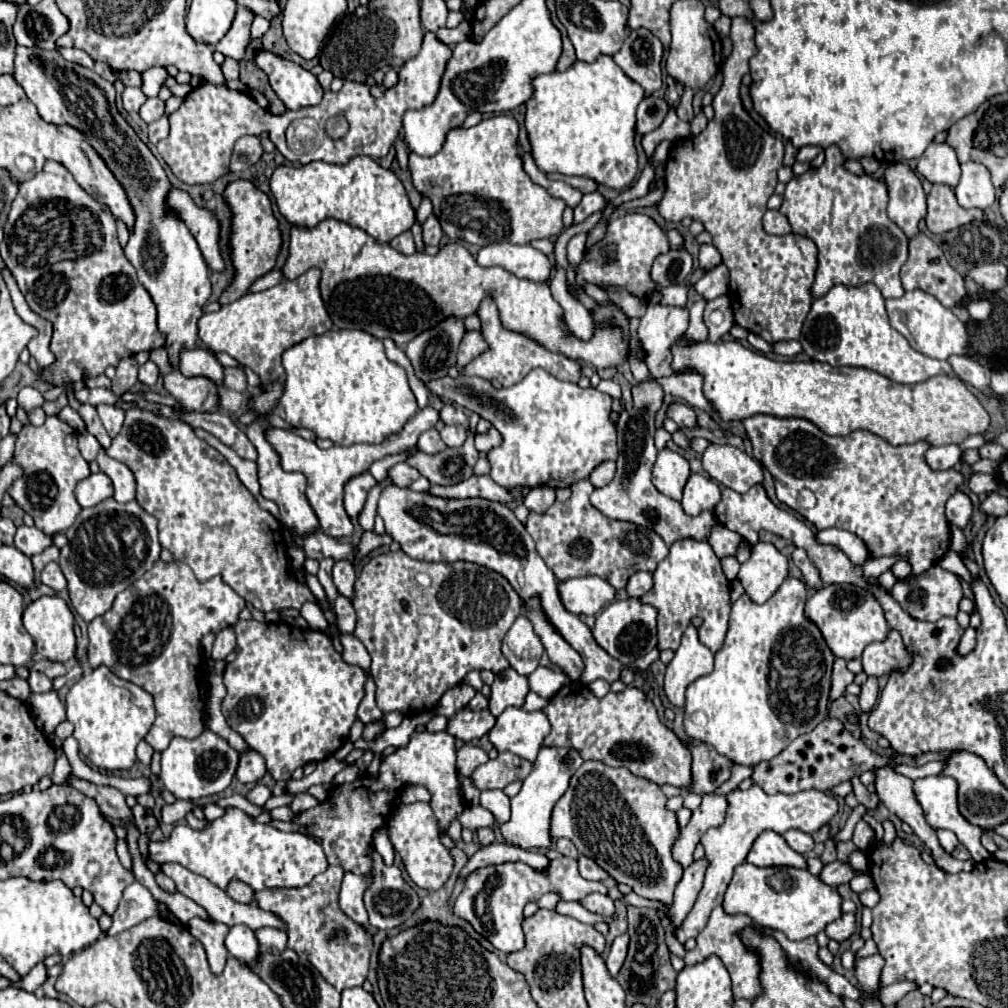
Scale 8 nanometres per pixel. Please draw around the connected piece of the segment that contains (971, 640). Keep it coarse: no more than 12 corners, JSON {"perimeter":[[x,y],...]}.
{"perimeter":[[967,628],[959,654],[967,654],[975,648],[975,628]]}

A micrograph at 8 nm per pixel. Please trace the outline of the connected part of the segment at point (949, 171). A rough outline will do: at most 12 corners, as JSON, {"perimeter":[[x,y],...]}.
{"perimeter":[[929,144],[917,172],[931,184],[957,186],[955,150]]}

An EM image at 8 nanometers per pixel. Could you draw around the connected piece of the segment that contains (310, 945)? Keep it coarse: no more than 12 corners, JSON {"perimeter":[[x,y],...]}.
{"perimeter":[[341,866],[265,888],[289,948],[339,992],[367,978],[371,934],[339,910]]}

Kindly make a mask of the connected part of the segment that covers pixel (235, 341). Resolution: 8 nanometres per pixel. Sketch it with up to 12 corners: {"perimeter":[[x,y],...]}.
{"perimeter":[[321,272],[203,314],[199,338],[263,382],[283,350],[333,326]]}

